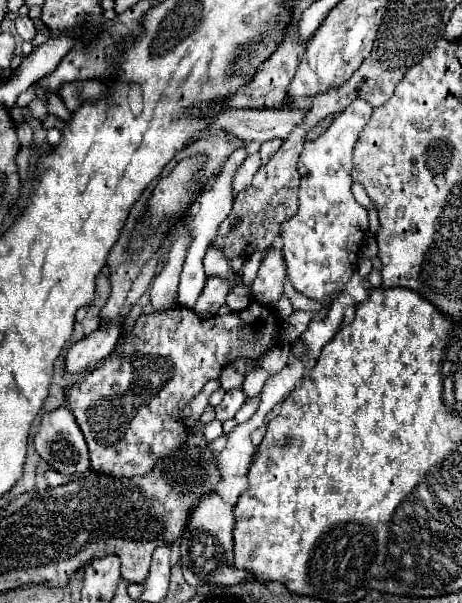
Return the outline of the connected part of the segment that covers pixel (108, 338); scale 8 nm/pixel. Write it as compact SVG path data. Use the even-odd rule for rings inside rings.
M122 321L100 325L88 337L76 341L66 353L66 373L72 377L82 375L86 369L96 367L106 359L122 335Z

